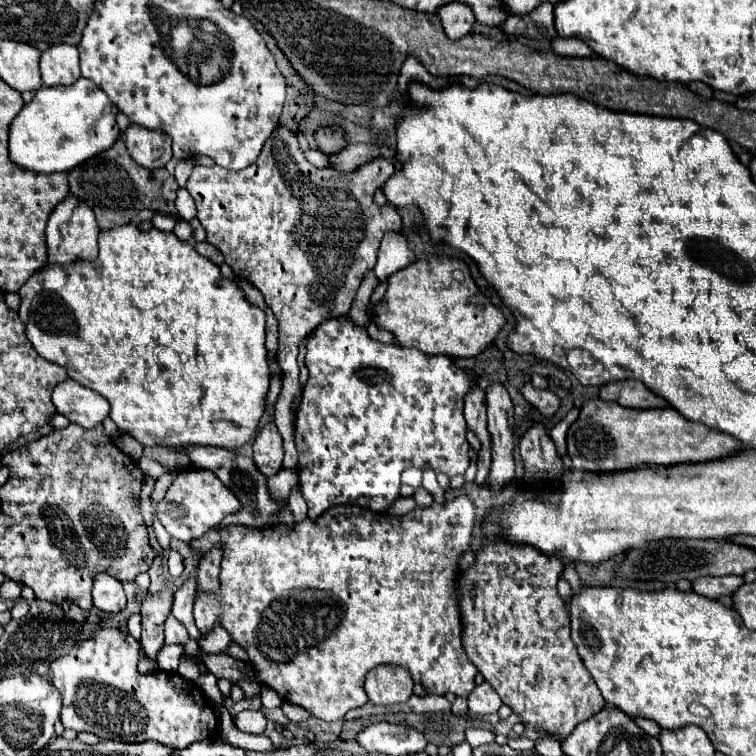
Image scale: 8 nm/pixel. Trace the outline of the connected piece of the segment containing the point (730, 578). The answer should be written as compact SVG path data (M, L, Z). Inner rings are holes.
M727 575L727 577L699 577L699 581L691 583L691 589L703 597L717 599L721 595L731 595L739 585L743 583L743 577L739 575Z

